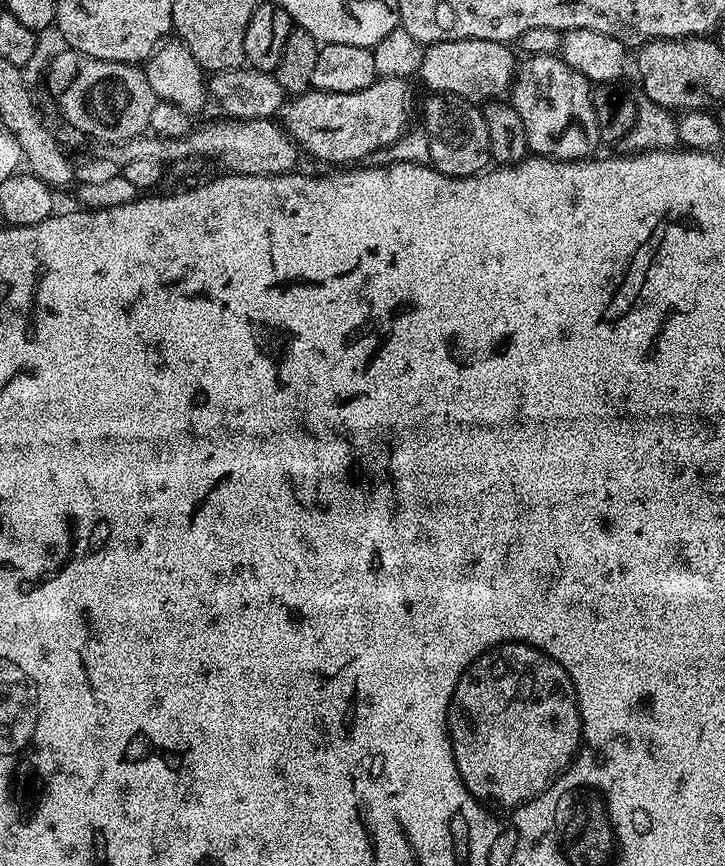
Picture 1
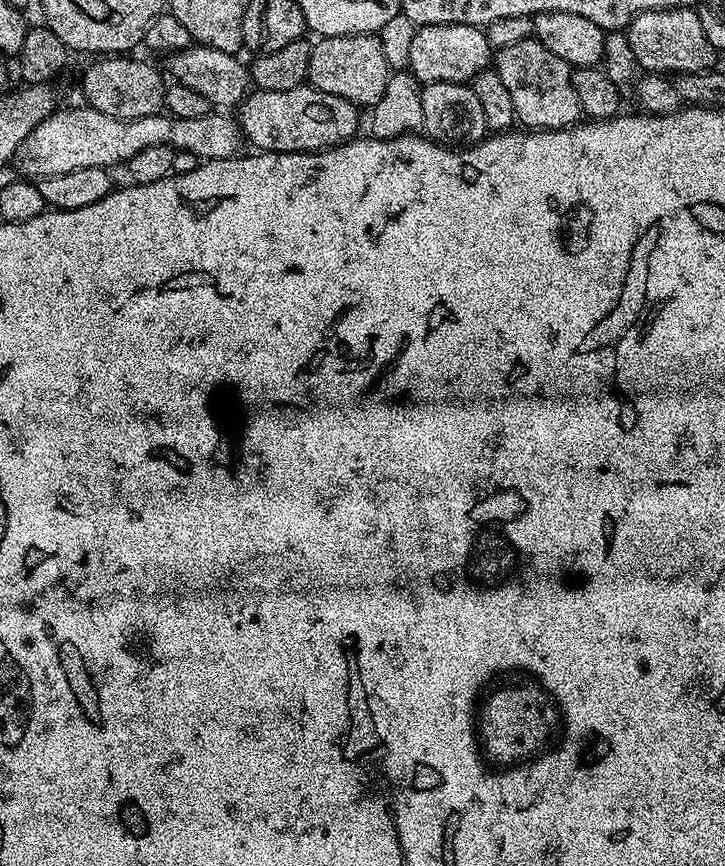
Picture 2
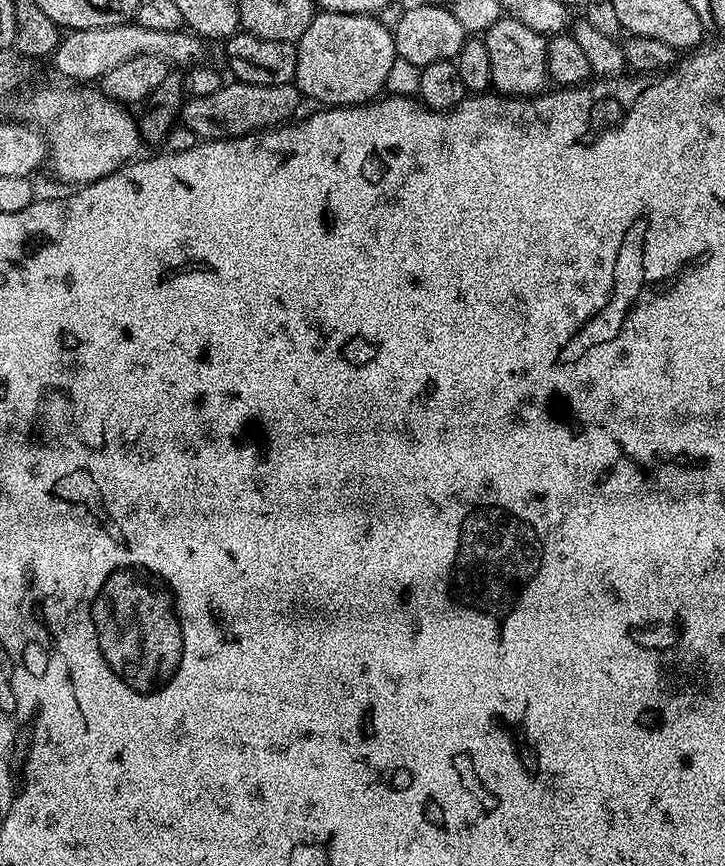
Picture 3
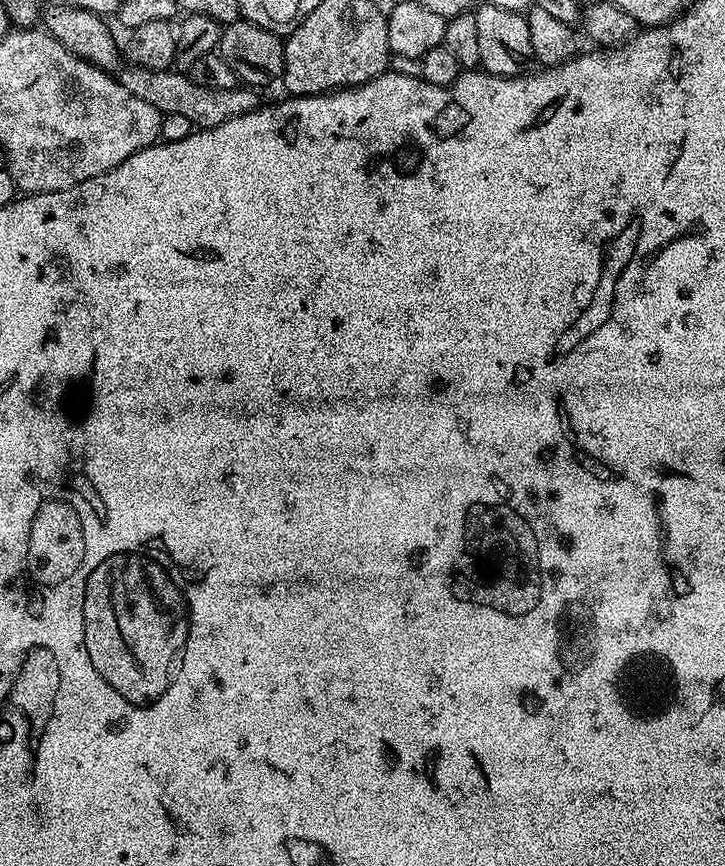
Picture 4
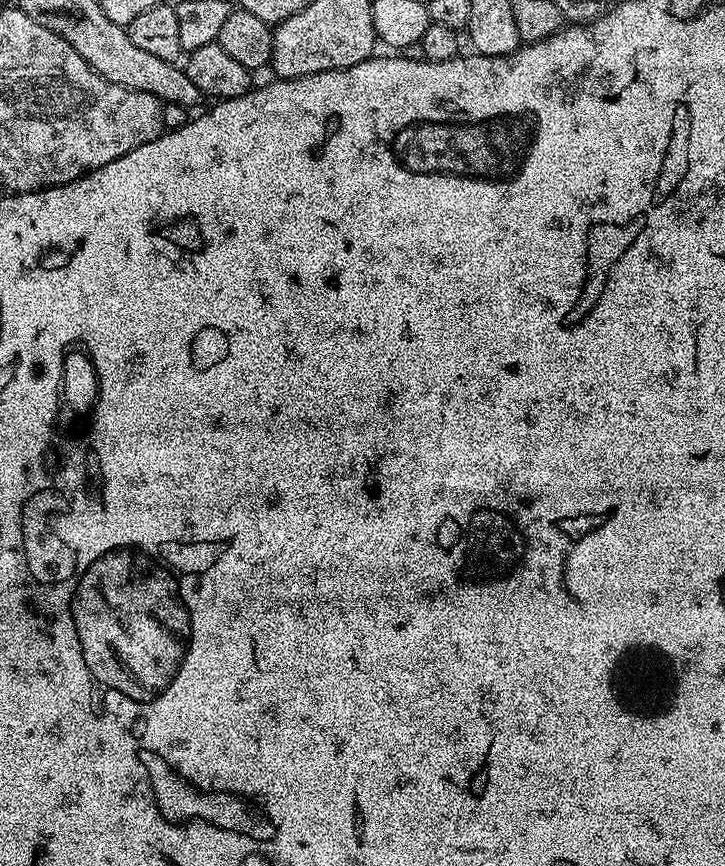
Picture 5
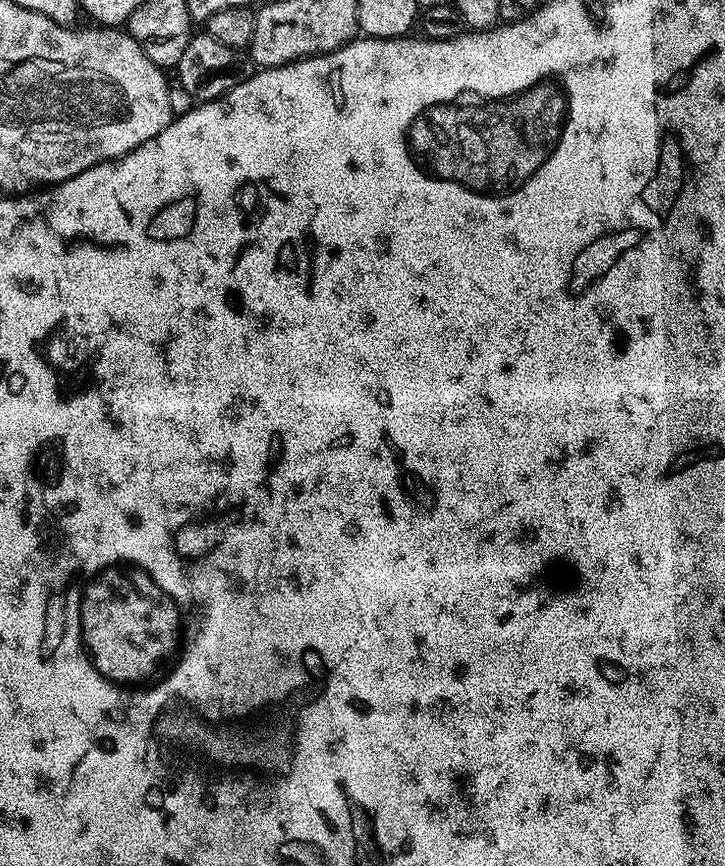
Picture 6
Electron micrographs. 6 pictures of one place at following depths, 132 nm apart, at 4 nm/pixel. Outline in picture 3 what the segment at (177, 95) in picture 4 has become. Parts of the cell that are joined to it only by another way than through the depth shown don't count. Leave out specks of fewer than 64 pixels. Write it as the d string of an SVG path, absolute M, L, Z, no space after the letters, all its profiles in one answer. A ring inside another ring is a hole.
M226 82L214 94L194 96L183 101L179 119L201 141L230 140L233 136L248 136L291 121L297 115L302 97L295 83L280 88L261 84Z

